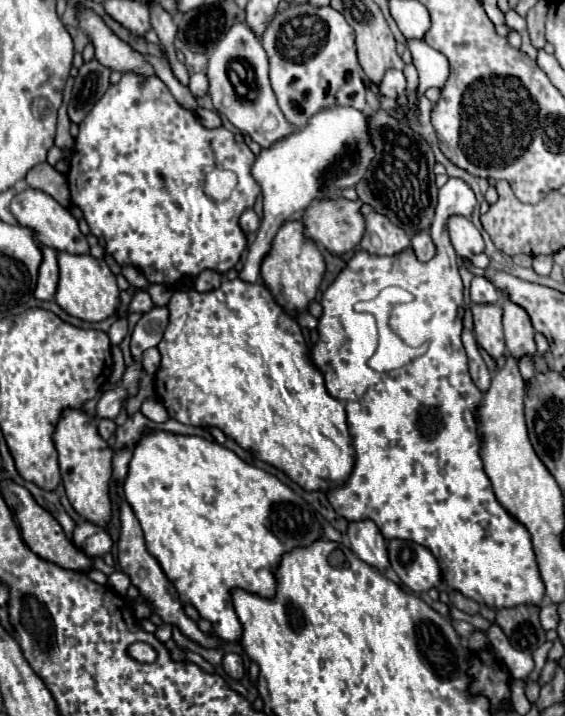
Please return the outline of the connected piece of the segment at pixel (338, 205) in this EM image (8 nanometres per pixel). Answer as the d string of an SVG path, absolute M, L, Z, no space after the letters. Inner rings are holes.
M317 197L317 201L311 201L311 205L303 211L301 217L303 233L313 243L327 249L331 255L341 257L347 251L353 251L359 247L361 237L365 235L365 217L361 217L361 201L349 201L345 197Z

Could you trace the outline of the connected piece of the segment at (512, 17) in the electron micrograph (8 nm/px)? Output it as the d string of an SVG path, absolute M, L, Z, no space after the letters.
M513 7L505 11L505 23L507 23L511 29L515 29L515 31L525 29L525 19L523 19L523 17L513 9Z

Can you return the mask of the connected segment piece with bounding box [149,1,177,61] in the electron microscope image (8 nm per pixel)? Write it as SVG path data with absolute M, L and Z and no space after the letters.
M149 1L149 7L151 7L151 25L153 25L155 33L159 35L161 45L163 45L169 61L175 61L175 45L173 45L173 41L177 37L177 27L175 27L173 19L169 17L169 13L163 11L159 5Z

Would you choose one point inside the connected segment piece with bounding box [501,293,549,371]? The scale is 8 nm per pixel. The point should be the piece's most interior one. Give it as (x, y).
(519, 332)

